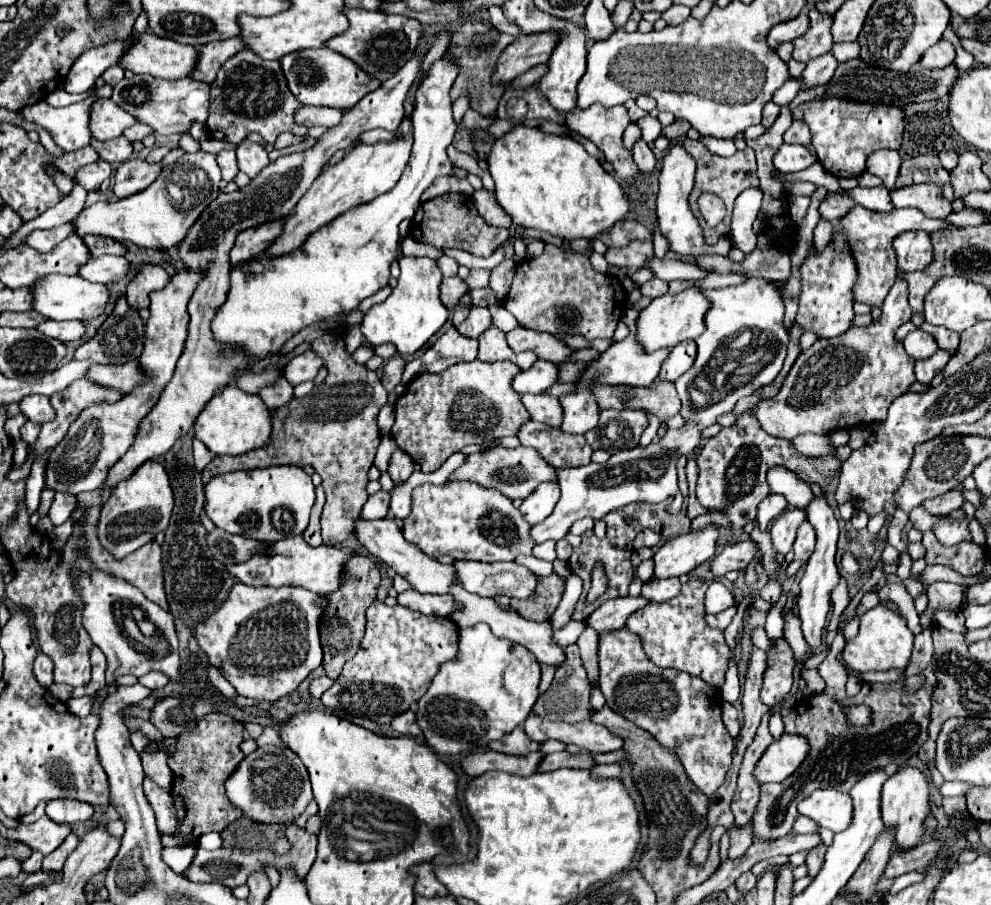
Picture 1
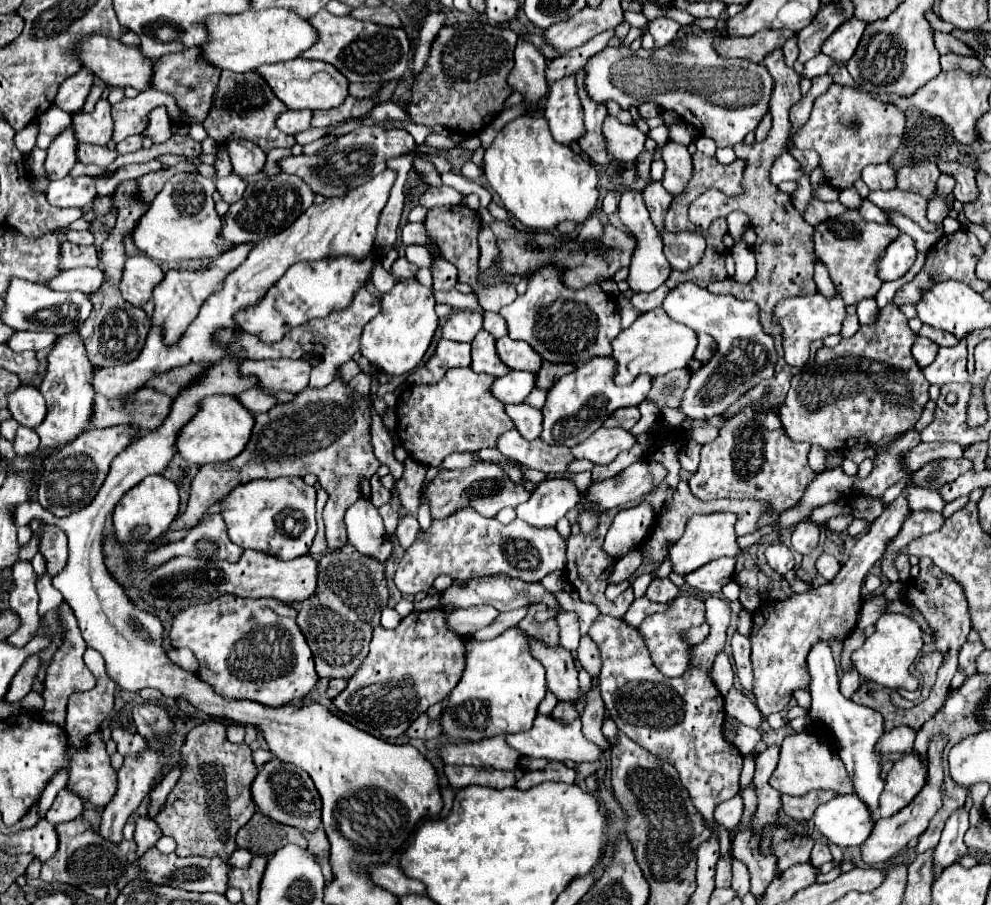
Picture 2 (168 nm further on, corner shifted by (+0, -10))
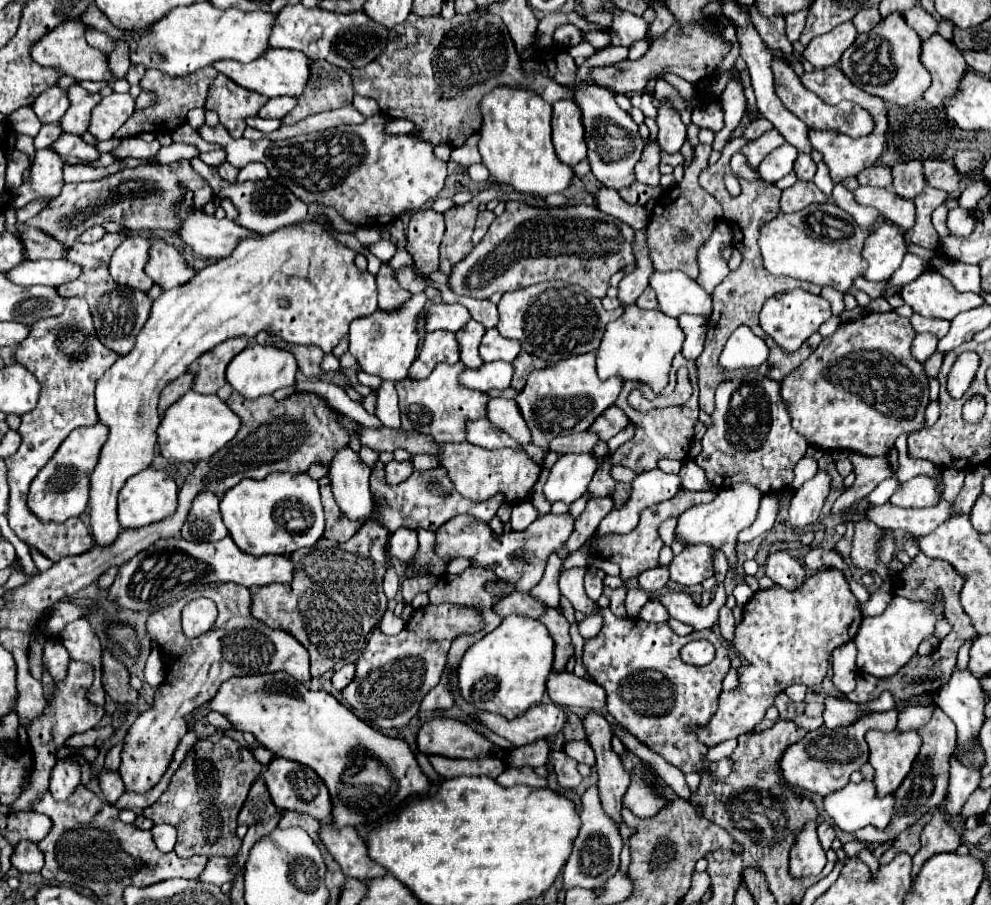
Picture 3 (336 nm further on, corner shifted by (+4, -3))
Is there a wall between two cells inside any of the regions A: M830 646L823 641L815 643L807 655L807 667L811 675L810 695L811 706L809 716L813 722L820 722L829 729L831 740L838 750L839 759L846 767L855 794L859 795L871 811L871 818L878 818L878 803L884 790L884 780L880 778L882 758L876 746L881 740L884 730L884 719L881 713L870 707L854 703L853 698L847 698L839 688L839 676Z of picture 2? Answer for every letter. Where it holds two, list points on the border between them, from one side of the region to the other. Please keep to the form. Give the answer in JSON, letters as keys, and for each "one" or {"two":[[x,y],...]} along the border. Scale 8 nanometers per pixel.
{"A":"one"}

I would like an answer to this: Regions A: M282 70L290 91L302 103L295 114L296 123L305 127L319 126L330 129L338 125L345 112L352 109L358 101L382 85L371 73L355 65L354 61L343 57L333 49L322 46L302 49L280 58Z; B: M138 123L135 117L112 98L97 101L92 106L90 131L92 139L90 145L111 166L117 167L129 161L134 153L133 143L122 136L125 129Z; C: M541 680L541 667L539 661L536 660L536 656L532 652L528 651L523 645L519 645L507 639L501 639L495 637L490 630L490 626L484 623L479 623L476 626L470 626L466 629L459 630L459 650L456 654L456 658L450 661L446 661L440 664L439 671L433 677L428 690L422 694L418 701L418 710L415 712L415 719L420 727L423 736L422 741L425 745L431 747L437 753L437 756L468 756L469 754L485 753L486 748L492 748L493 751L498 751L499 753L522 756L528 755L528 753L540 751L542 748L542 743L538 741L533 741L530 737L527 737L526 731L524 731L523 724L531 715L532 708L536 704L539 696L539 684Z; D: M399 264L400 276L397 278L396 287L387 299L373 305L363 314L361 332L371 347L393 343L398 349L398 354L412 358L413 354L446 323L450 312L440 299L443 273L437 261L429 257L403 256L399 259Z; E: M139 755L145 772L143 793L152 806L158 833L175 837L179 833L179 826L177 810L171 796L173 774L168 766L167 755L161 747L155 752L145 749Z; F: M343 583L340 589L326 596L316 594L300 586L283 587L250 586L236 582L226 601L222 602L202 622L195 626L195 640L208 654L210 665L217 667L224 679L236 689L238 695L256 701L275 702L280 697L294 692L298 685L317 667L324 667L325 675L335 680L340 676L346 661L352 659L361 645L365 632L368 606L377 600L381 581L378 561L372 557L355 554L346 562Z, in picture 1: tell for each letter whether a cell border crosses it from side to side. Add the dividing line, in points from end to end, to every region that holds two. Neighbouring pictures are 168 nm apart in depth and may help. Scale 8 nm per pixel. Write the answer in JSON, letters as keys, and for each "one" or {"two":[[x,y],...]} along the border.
{"A":{"two":[[303,106],[332,106],[340,108],[344,112]]},"B":{"two":[[121,136],[116,136],[109,140],[92,138]]},"C":{"two":[[522,726],[518,725],[500,738],[492,740],[486,746]]},"D":"one","E":{"two":[[145,775],[158,784],[170,792]]},"F":{"two":[[325,596],[326,606],[318,621],[322,665]]}}

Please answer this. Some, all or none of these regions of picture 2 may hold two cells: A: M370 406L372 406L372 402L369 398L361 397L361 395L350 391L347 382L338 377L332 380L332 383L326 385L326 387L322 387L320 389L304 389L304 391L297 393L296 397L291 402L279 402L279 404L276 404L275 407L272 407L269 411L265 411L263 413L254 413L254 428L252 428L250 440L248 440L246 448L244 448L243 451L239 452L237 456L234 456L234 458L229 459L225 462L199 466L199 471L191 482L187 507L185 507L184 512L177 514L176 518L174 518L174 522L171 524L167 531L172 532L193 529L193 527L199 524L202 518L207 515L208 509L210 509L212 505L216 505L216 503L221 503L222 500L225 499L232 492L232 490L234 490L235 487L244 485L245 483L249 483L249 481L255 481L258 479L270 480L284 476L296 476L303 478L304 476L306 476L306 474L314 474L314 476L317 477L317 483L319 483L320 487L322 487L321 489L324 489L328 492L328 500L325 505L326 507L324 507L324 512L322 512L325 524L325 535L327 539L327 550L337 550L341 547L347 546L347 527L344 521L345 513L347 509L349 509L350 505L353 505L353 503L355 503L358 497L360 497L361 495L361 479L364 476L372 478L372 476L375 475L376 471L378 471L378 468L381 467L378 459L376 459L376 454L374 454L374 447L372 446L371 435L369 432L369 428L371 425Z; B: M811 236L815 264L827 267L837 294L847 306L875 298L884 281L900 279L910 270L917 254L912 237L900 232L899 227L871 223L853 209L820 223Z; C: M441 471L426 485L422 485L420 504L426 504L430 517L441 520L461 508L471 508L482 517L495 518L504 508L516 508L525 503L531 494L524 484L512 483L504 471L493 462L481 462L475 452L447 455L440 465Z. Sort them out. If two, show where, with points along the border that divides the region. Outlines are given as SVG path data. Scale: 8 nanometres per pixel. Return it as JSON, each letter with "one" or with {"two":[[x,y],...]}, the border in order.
{"A":"one","B":{"two":[[900,232],[885,247],[879,257],[876,274],[882,282]]},"C":{"two":[[478,461],[465,467],[441,470]]}}

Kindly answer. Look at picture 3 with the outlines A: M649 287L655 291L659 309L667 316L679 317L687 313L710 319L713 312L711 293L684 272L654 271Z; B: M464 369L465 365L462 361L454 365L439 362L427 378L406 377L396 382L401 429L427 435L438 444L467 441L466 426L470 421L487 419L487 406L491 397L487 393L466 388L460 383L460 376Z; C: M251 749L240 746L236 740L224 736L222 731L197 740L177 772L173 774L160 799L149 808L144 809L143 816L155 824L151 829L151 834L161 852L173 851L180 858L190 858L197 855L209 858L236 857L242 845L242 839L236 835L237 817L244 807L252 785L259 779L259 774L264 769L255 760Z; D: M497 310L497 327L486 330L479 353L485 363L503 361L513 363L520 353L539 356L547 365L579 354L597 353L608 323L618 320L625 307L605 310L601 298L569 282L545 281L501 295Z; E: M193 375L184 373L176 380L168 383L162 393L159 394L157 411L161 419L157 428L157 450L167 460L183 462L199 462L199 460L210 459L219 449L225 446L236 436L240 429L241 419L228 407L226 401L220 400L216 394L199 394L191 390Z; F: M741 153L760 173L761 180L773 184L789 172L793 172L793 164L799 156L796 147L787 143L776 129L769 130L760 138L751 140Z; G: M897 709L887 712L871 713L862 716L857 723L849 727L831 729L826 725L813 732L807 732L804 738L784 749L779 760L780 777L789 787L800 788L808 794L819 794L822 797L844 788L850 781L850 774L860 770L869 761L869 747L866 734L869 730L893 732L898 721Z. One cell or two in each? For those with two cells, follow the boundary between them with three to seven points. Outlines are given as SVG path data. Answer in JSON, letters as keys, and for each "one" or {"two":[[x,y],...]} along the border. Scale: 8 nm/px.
{"A":"one","B":"one","C":{"two":[[155,825],[167,823],[175,829],[176,840],[172,848],[173,850]]},"D":{"two":[[497,327],[497,330],[504,337],[517,339],[523,350]]},"E":{"two":[[191,390],[174,401],[165,410],[161,418]]},"F":{"two":[[786,143],[772,150],[757,165],[757,168]]},"G":"one"}

